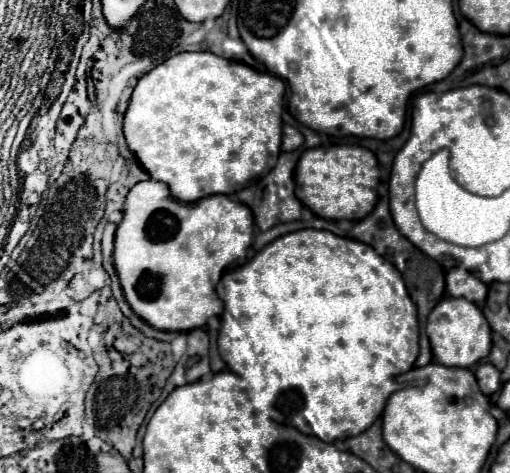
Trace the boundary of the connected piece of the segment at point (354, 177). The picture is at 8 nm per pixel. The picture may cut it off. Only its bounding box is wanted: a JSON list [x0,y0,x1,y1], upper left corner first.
[296,146,380,220]

